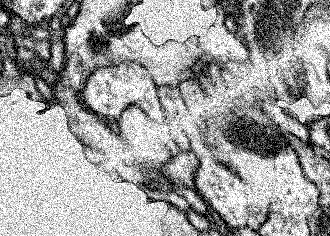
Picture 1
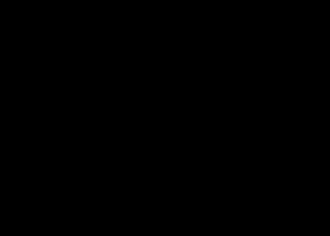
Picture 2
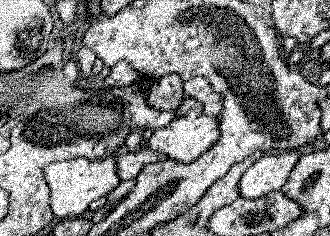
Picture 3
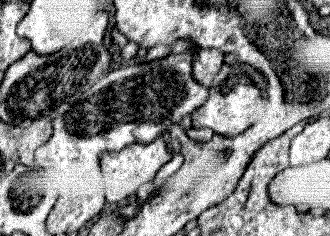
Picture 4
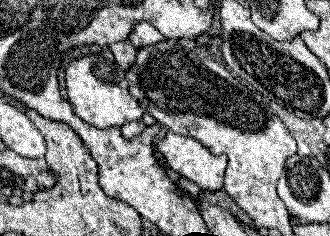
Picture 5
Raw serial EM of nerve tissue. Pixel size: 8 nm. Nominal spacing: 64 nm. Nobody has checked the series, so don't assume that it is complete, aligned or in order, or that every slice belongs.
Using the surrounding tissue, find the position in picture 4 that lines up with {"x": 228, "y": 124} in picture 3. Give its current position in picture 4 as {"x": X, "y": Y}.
{"x": 267, "y": 97}

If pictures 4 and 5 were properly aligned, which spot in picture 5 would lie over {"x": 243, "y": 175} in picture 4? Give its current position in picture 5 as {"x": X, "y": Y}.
{"x": 89, "y": 169}

